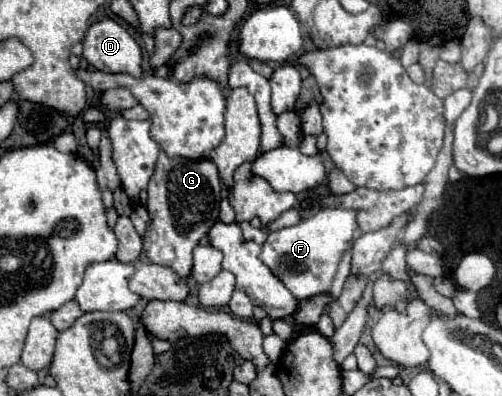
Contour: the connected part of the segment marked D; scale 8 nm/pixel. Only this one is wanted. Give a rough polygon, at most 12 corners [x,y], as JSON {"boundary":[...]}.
{"boundary":[[115,20],[95,22],[85,60],[141,78],[141,48]]}

